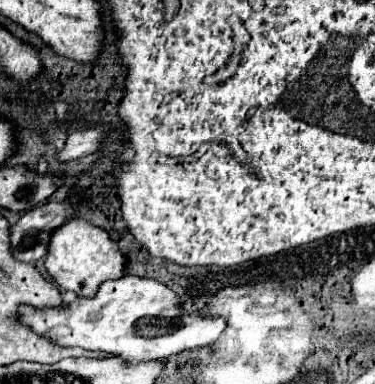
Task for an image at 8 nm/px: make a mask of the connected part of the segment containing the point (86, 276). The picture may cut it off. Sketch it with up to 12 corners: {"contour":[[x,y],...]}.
{"contour":[[72,218],[50,238],[46,270],[78,296],[124,276],[106,230]]}

